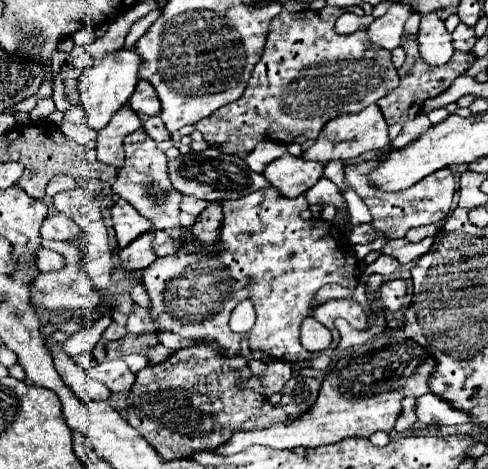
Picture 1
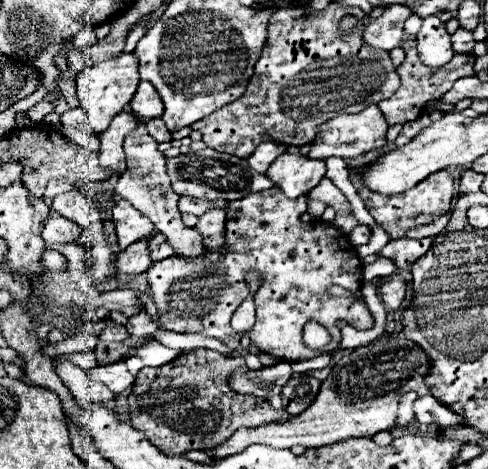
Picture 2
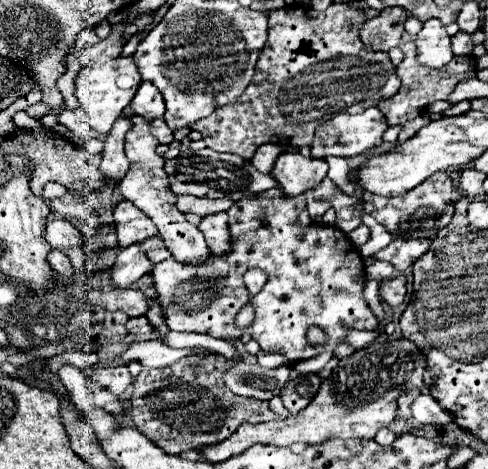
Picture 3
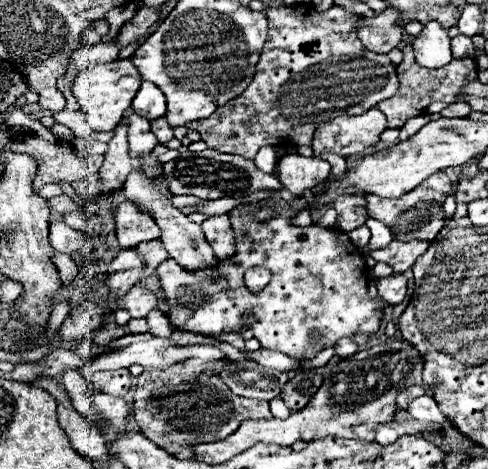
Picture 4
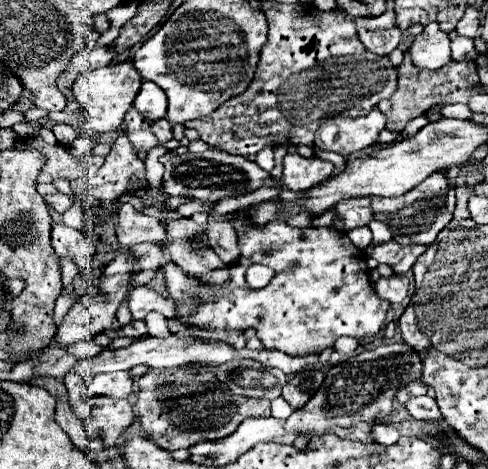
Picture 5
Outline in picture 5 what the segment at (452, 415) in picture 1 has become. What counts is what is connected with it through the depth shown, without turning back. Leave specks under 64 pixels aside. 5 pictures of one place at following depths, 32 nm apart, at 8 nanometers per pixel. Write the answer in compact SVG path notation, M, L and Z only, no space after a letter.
M418 396L418 398L410 398L406 402L406 410L410 412L410 416L414 420L422 420L422 422L434 422L434 424L442 424L444 416L436 404L436 400L432 396Z

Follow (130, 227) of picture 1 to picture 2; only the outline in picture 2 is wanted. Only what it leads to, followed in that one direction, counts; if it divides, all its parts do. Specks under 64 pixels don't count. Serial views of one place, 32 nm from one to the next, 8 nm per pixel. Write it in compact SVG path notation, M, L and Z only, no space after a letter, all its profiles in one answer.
M126 200L116 202L116 206L112 208L112 220L116 226L116 236L120 246L128 246L156 232L154 224Z

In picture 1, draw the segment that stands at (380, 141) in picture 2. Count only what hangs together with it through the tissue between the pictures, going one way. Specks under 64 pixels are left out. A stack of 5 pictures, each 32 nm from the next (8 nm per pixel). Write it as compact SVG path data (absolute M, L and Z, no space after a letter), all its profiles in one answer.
M370 104L368 108L364 108L358 114L340 114L334 120L330 120L320 136L316 138L314 146L302 152L302 160L314 160L314 162L330 162L330 160L350 160L356 158L364 152L370 150L382 150L390 146L390 138L388 138L388 124L380 112L380 108L376 104Z

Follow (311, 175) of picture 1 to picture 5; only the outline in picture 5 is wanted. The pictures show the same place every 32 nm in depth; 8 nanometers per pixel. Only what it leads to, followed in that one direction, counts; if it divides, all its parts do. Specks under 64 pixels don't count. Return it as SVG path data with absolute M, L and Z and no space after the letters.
M286 154L280 180L288 190L302 194L304 190L310 190L316 184L322 184L324 180L328 180L332 172L334 172L334 166L318 156L304 158L300 154Z

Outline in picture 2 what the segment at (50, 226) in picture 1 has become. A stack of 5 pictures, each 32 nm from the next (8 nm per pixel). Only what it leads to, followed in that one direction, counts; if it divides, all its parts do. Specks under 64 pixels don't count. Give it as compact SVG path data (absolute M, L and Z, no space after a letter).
M54 214L54 216L46 218L44 230L42 230L42 238L46 242L66 244L66 242L76 242L80 232L82 232L82 228L78 224L72 224L72 220Z

